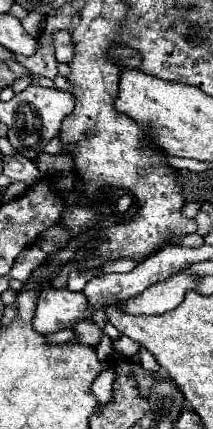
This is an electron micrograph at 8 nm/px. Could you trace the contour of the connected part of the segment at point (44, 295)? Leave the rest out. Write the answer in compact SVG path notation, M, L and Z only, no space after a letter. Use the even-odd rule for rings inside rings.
M45 287L39 291L37 307L33 315L33 329L41 335L55 333L61 329L71 329L81 317L93 317L93 321L103 329L107 317L103 309L89 311L85 295L73 293L69 289Z

